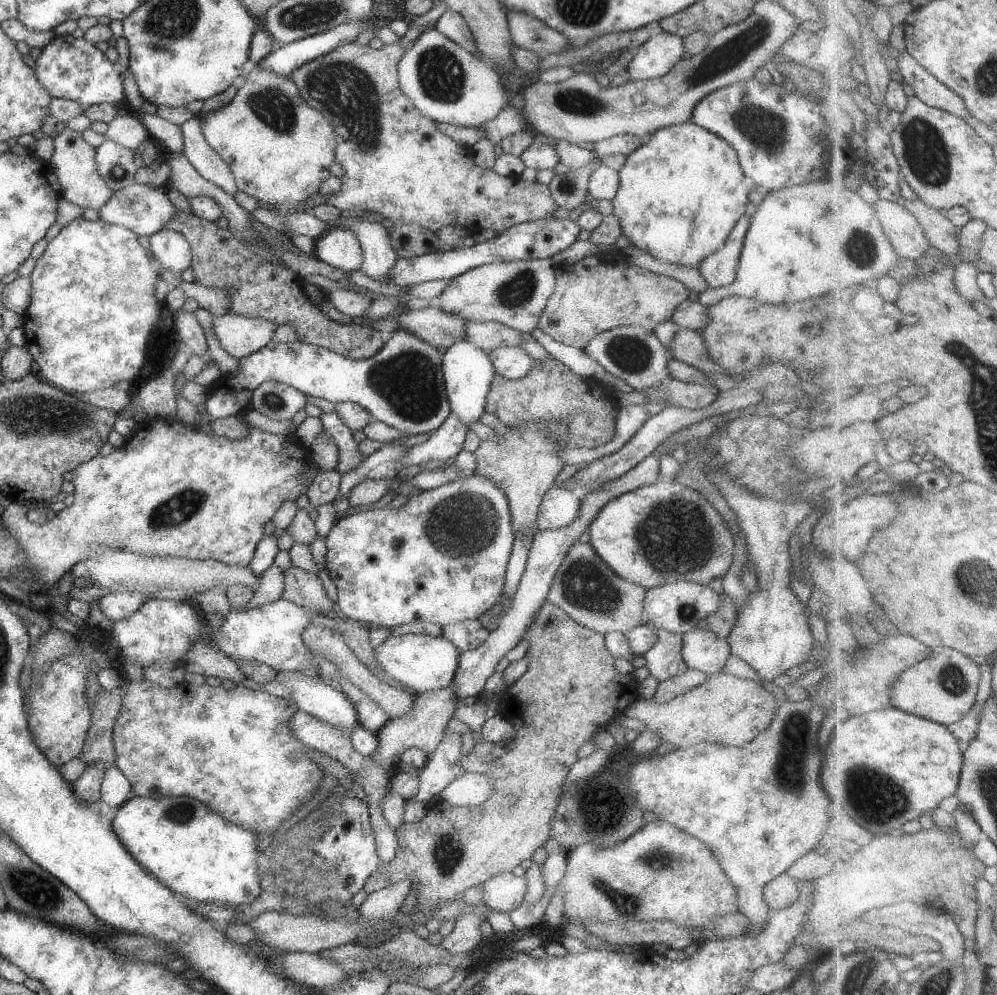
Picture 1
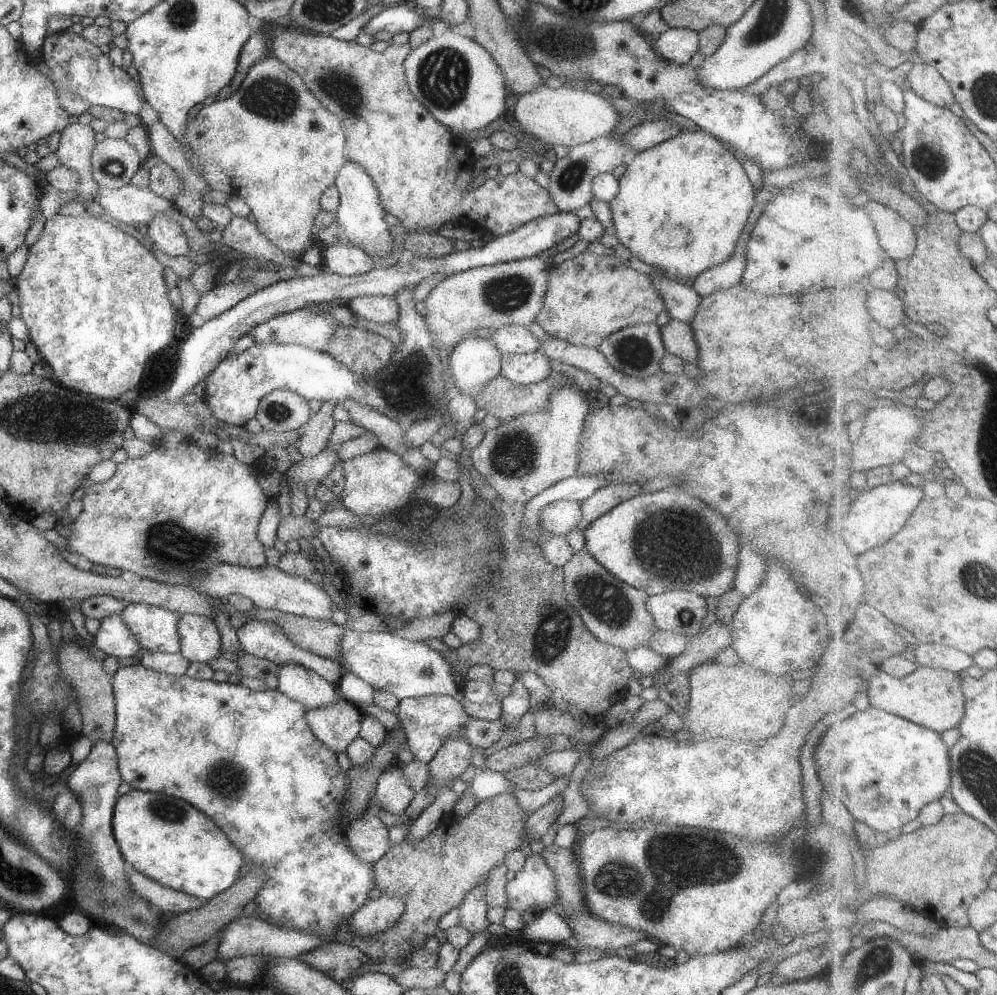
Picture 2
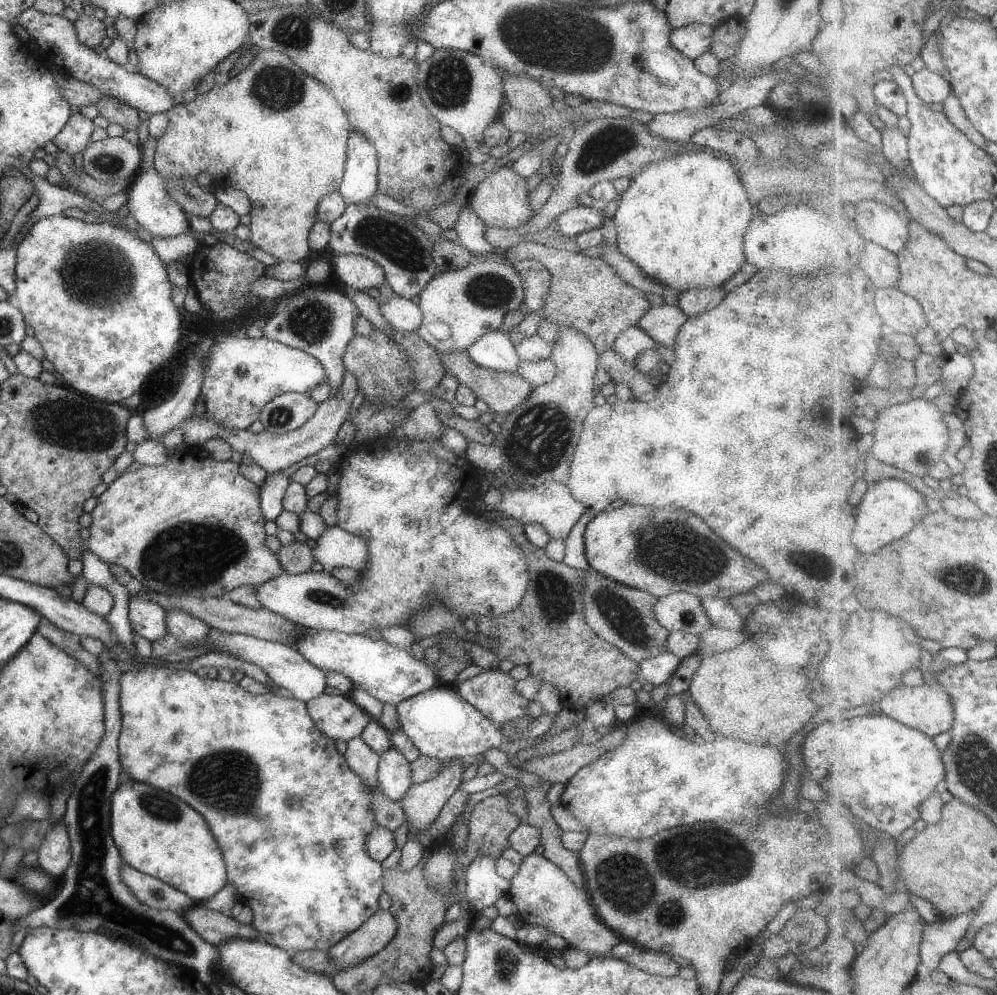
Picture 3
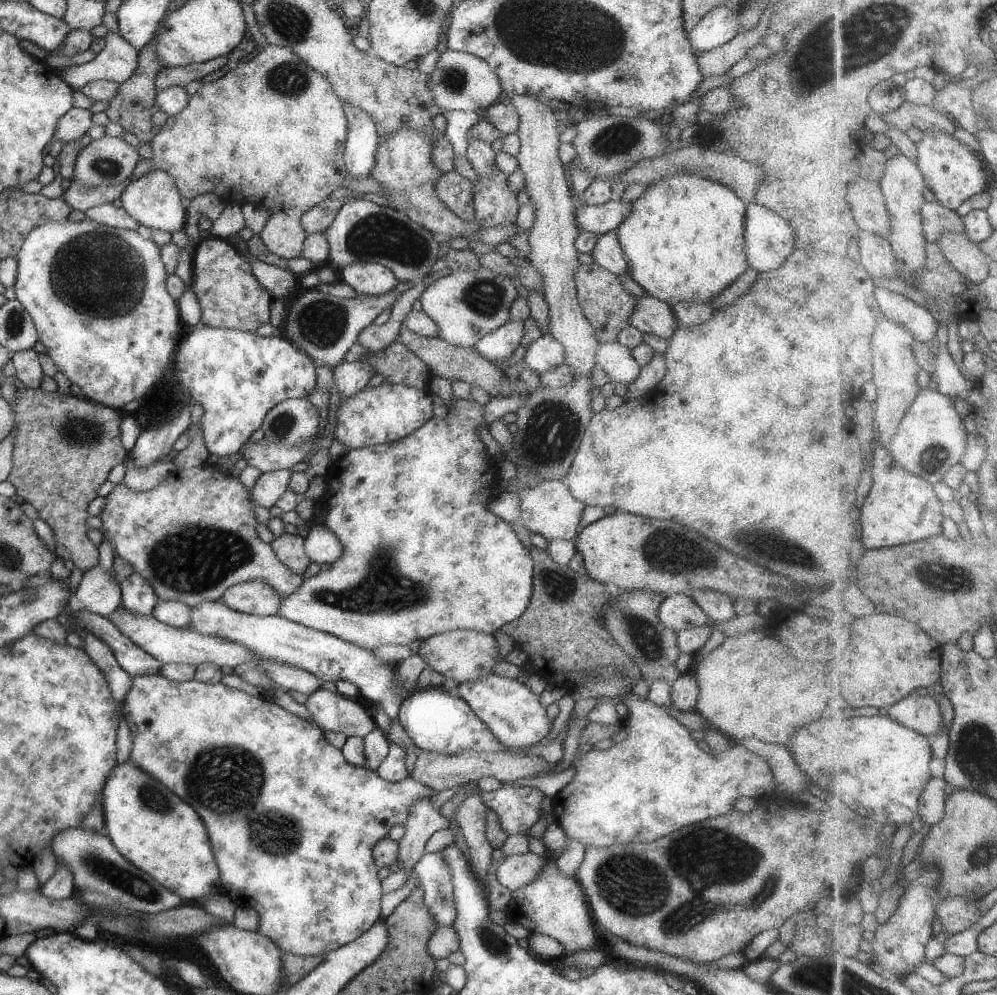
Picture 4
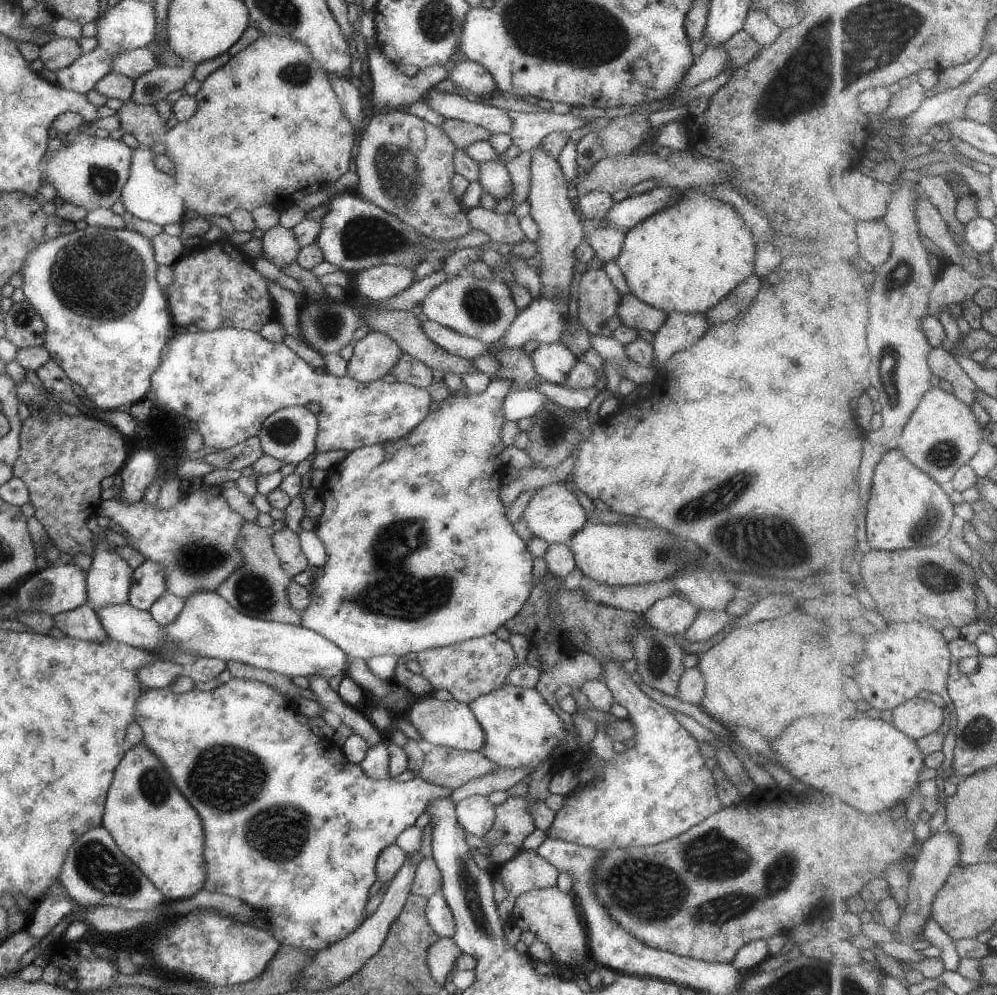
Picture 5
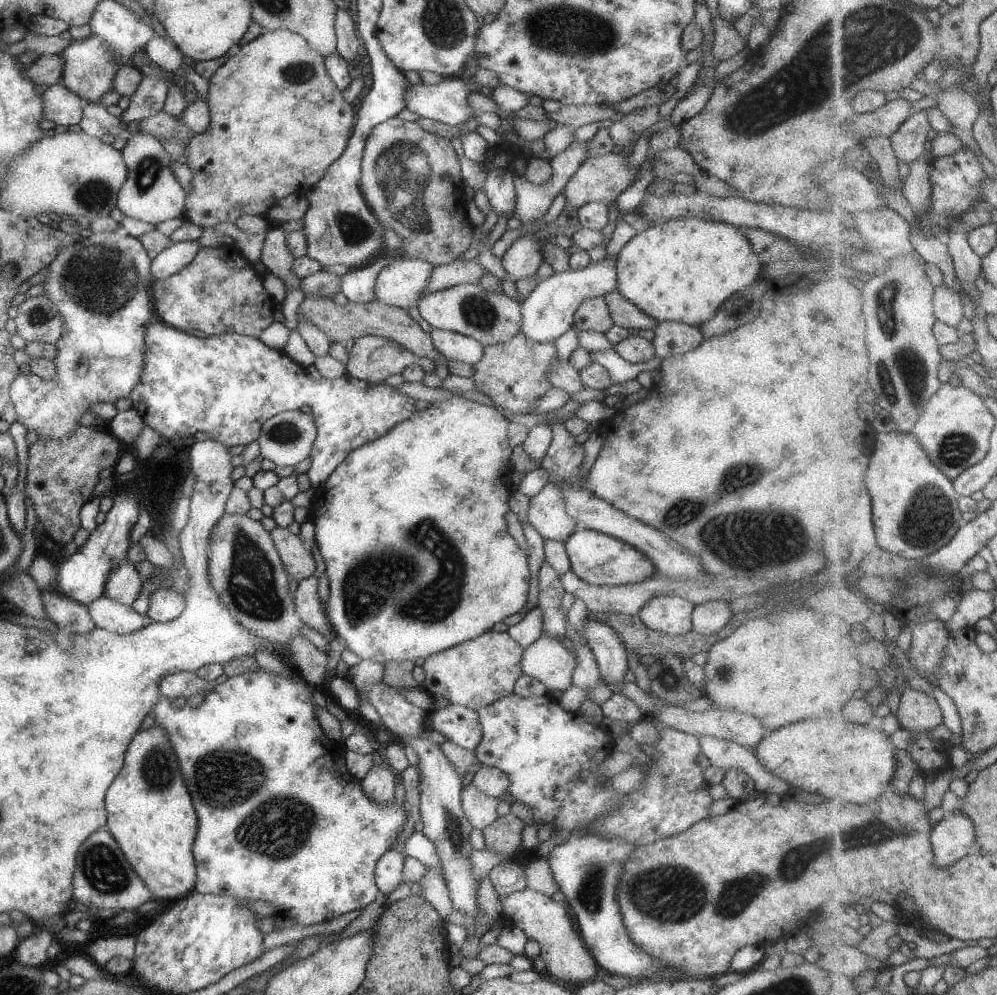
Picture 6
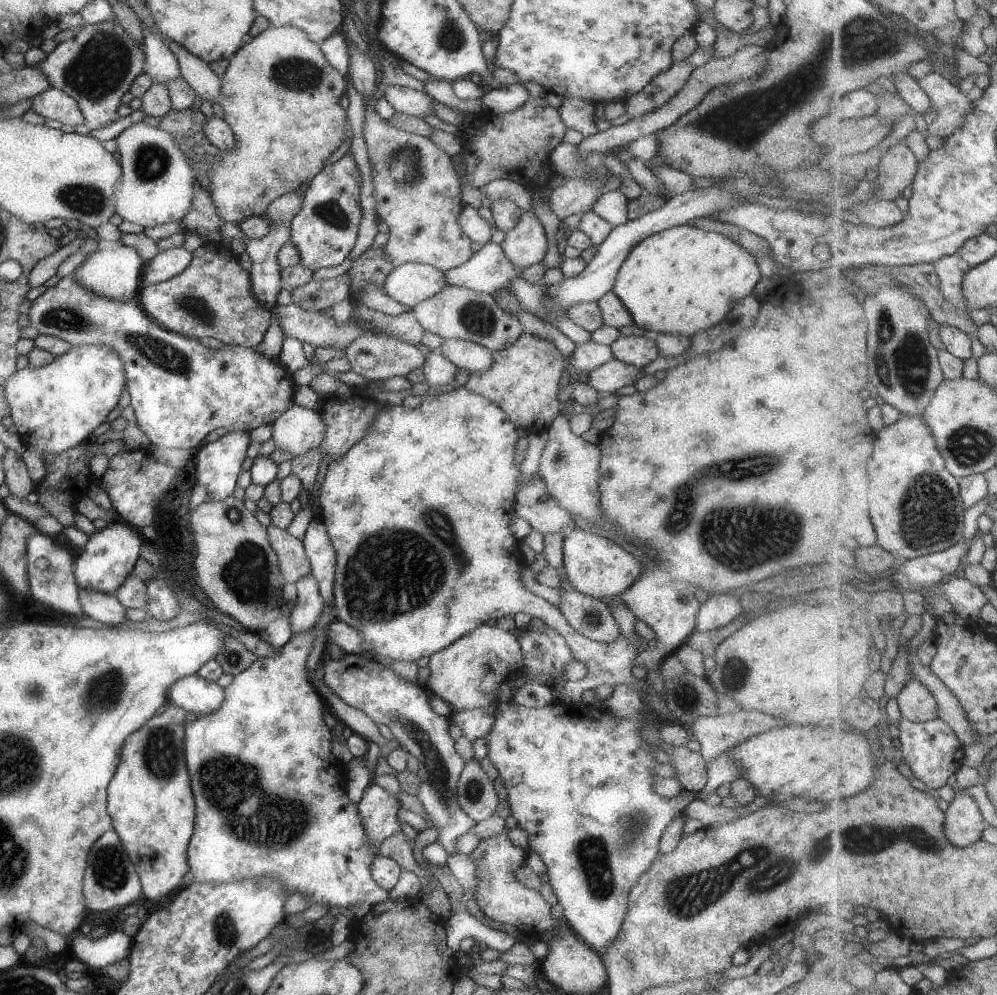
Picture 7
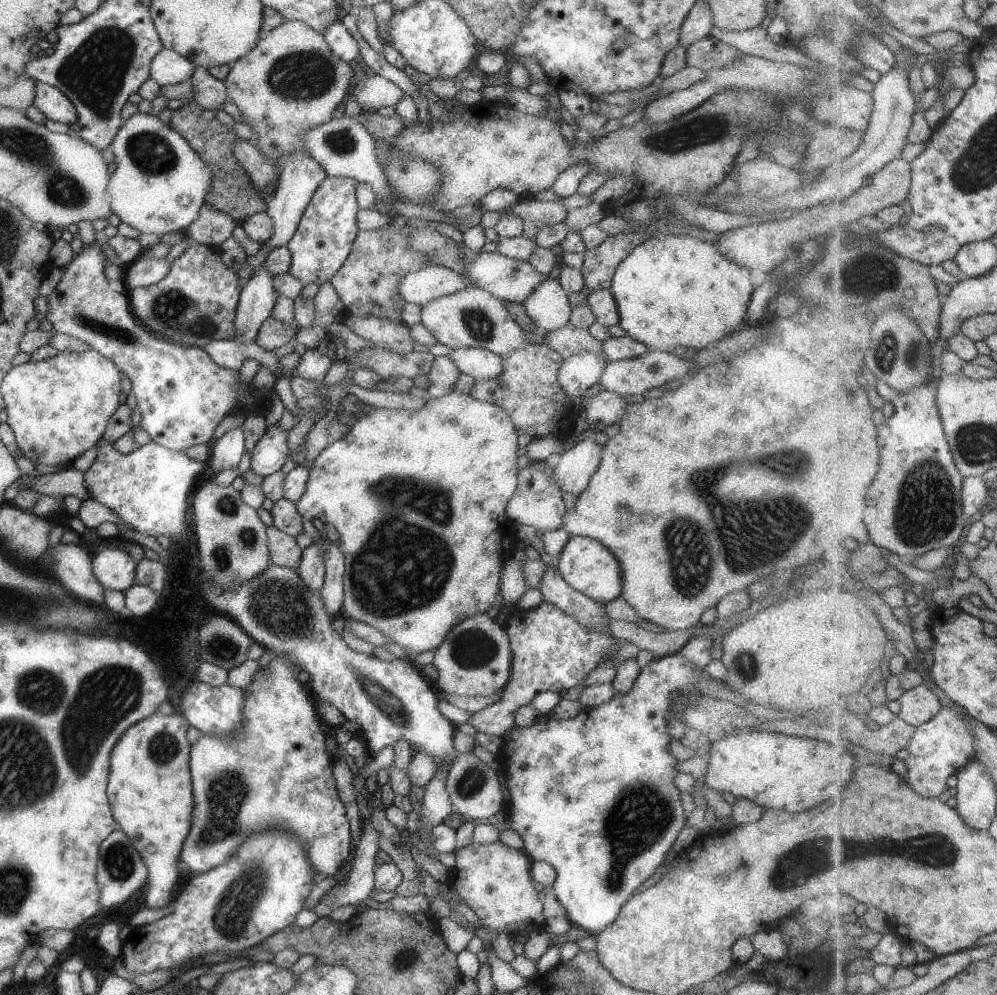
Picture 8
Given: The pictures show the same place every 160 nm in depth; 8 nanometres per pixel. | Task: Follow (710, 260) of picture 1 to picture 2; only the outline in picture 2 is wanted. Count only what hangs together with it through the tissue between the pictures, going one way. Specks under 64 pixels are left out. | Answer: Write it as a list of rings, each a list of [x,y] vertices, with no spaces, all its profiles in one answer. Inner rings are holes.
[[[759,202],[753,205],[746,225],[743,227],[739,238],[737,239],[735,250],[729,257],[729,260],[715,265],[700,275],[691,279],[692,285],[690,286],[700,297],[706,297],[718,290],[725,290],[732,287],[734,284],[740,282],[742,272],[745,268],[745,249],[746,242],[750,237],[750,232],[755,225],[755,221],[763,212],[765,204]]]

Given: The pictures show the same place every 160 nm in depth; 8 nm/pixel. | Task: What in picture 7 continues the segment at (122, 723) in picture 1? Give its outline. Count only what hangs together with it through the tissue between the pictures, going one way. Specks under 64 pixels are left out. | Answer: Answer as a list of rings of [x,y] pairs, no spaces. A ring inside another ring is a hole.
[[[311,626],[307,632],[292,634],[289,642],[275,649],[275,653],[265,658],[255,658],[250,666],[247,666],[240,674],[222,688],[223,702],[217,706],[215,712],[197,716],[195,720],[184,723],[183,726],[183,758],[187,770],[189,770],[189,782],[194,799],[194,820],[192,836],[187,844],[187,866],[191,882],[203,884],[205,882],[235,882],[243,878],[261,878],[261,874],[267,874],[281,882],[283,890],[288,895],[298,892],[311,904],[319,903],[326,908],[341,907],[347,909],[358,903],[375,905],[375,902],[389,900],[389,892],[381,889],[371,878],[370,864],[377,855],[371,852],[371,848],[365,840],[363,824],[355,804],[352,804],[346,793],[347,764],[339,761],[331,751],[331,731],[323,721],[323,700],[319,700],[318,692],[310,683],[305,672],[305,664],[308,654],[311,652],[313,638],[315,638],[315,626]]]

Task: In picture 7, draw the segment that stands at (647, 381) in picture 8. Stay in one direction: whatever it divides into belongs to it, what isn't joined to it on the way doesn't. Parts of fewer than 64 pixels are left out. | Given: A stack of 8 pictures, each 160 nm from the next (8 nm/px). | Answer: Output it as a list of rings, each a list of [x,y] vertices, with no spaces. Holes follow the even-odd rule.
[[[612,359],[597,368],[587,372],[588,385],[601,395],[611,395],[616,390],[627,385],[633,385],[641,378],[641,372],[635,366],[629,366]]]

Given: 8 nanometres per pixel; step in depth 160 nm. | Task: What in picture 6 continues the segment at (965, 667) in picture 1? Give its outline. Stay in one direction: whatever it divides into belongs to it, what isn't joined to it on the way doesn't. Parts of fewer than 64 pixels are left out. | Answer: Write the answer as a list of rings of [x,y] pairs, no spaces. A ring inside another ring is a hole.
[[[907,687],[900,698],[897,717],[900,727],[913,732],[931,732],[944,724],[937,700],[925,692]]]

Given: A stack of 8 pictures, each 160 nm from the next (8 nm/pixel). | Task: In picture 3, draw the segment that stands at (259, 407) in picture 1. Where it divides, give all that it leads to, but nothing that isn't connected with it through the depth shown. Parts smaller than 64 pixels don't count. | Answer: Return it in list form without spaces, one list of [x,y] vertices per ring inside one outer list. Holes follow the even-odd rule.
[[[283,393],[261,407],[258,420],[268,433],[282,435],[299,428],[317,407],[307,393]]]

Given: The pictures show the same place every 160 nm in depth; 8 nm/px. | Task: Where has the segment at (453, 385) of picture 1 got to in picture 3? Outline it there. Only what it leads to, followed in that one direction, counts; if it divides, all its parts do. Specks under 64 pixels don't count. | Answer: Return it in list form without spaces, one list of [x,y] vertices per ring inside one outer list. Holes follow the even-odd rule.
[[[495,329],[482,334],[465,350],[464,359],[497,372],[515,373],[520,359],[508,333]]]

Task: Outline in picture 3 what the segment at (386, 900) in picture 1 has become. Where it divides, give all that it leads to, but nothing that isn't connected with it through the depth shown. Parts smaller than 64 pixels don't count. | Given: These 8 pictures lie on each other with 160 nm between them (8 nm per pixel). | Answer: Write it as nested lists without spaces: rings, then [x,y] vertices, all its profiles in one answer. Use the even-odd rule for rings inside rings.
[[[378,908],[361,926],[326,950],[332,969],[325,976],[332,978],[335,973],[362,963],[391,941],[395,931],[393,915]]]

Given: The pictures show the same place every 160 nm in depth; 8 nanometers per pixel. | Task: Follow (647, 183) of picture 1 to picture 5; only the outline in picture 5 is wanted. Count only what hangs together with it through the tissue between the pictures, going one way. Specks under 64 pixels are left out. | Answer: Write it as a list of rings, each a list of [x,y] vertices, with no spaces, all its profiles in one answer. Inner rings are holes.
[[[691,188],[680,189],[678,200],[673,205],[623,232],[623,242],[615,263],[624,276],[628,292],[634,294],[637,300],[667,313],[704,313],[753,272],[755,238],[741,215],[728,203],[694,192]]]

